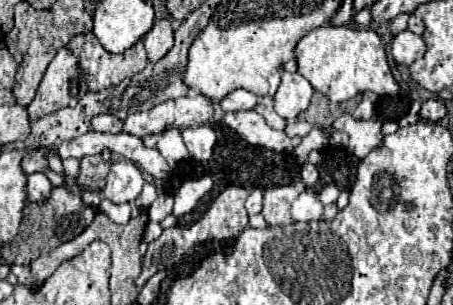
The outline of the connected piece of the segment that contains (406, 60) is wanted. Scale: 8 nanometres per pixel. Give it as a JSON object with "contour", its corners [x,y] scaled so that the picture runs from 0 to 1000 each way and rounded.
{"contour":[[[894,95],[872,115],[863,141],[863,180],[876,207],[907,213],[916,193],[938,180],[938,134],[929,115],[916,115],[903,95]]]}

